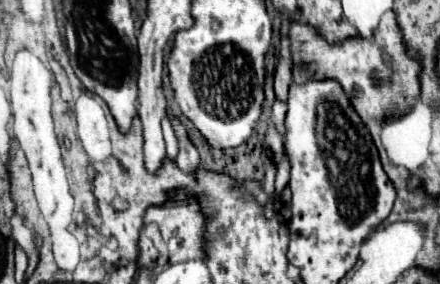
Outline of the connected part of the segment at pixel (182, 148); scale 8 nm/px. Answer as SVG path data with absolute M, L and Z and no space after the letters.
M171 116L171 126L175 130L177 142L179 142L179 154L177 154L177 164L185 172L193 172L199 166L199 152L193 146L193 142L187 136L187 128L177 116Z

